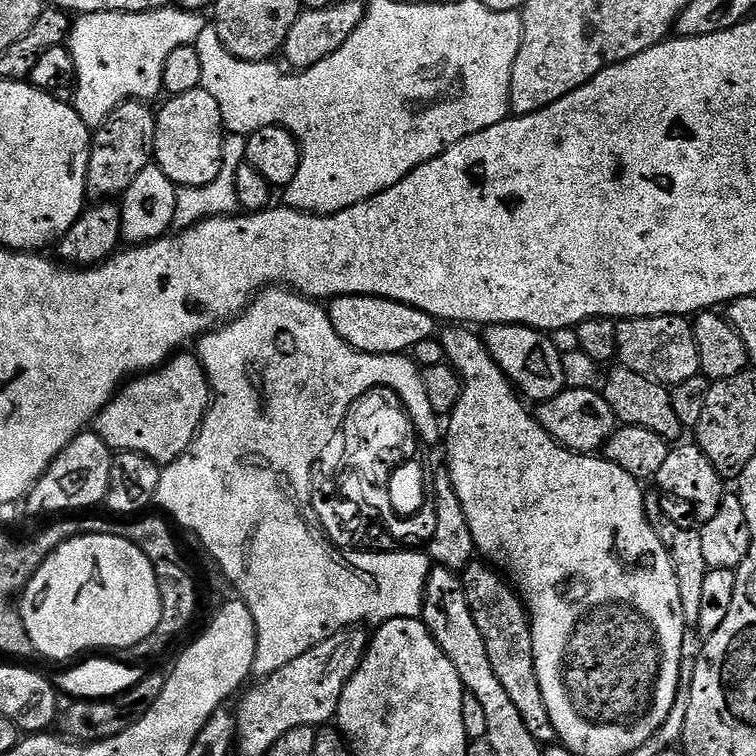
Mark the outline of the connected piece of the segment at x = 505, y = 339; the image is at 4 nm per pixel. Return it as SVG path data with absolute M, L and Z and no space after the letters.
M489 324L483 329L482 339L490 358L494 358L525 401L541 404L566 388L564 360L551 335L521 324Z

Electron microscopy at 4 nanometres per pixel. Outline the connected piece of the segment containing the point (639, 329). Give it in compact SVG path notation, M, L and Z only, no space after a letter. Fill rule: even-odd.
M647 316L646 318L630 318L617 323L618 350L616 360L634 374L642 374L642 378L650 378L654 382L665 386L673 386L686 382L688 378L700 375L700 355L698 342L694 338L692 324L682 316Z

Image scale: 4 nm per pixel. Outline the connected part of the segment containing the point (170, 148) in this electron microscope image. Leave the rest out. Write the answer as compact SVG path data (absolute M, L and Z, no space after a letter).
M202 87L190 90L190 94L168 96L165 104L156 112L156 137L154 162L170 178L172 183L182 187L206 186L206 182L214 182L218 178L218 170L222 170L222 146L224 145L225 130L222 122L222 110L210 94Z

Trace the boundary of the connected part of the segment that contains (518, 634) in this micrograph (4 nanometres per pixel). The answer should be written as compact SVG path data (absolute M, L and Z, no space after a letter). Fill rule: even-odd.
M473 562L462 573L466 602L474 614L474 622L482 633L482 642L486 642L486 654L490 654L490 666L498 674L498 682L510 694L526 730L542 746L548 746L556 740L554 722L550 722L550 710L546 710L546 698L538 686L538 674L534 670L534 638L532 621L528 610L520 599L520 593L495 567L484 562Z

